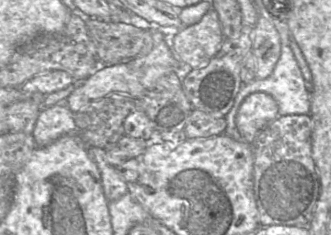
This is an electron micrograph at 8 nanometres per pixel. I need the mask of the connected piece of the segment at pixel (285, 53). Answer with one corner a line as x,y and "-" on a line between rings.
272,17
272,24
275,26
279,36
281,43
281,53
280,57
275,64
273,72
265,79
258,80
254,79
252,82
248,84
243,84
239,89
234,103
229,110
229,112
225,116
226,120
226,128
225,134
235,140
242,140
241,136
236,128
235,118
238,112
238,108
242,101
250,94
255,92
264,92
269,94
274,98
278,105
278,115
305,115
310,114
311,108
311,91
308,91
305,85
304,78
302,76
302,72
298,66
298,63
294,57
293,51
290,46
290,31
288,25
285,21
280,21

